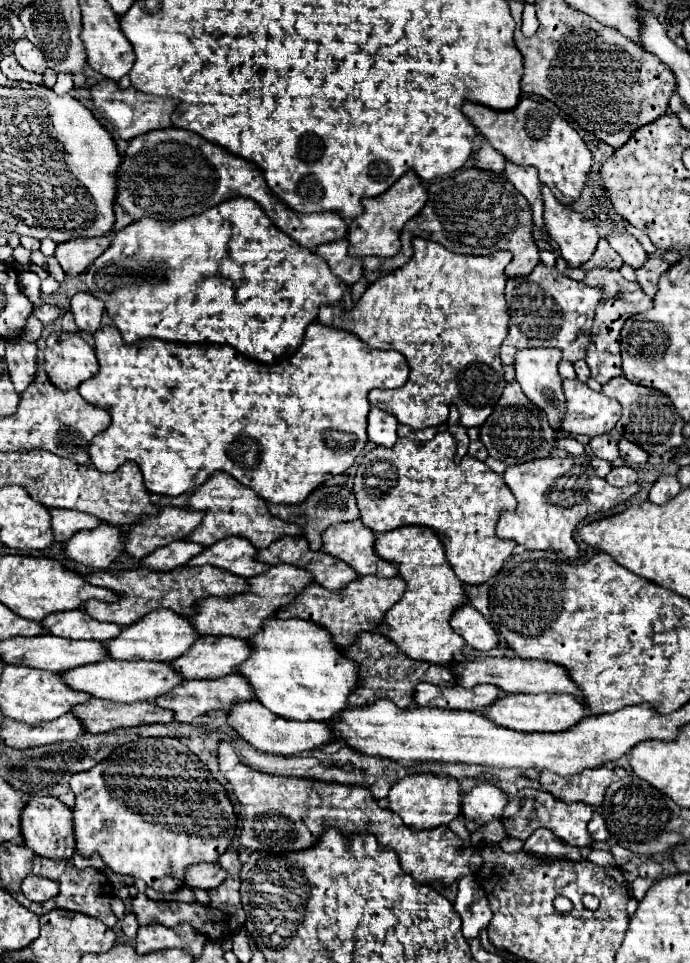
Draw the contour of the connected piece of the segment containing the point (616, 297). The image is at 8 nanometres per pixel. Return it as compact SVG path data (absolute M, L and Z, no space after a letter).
M592 268L586 272L584 284L588 286L598 286L602 290L602 300L596 308L594 316L594 326L592 326L592 342L586 350L586 364L592 372L592 378L598 380L600 384L606 384L614 376L622 376L620 368L620 328L624 320L638 312L646 312L652 306L652 300L642 292L642 288L636 282L628 282L620 270L610 270L610 268Z

